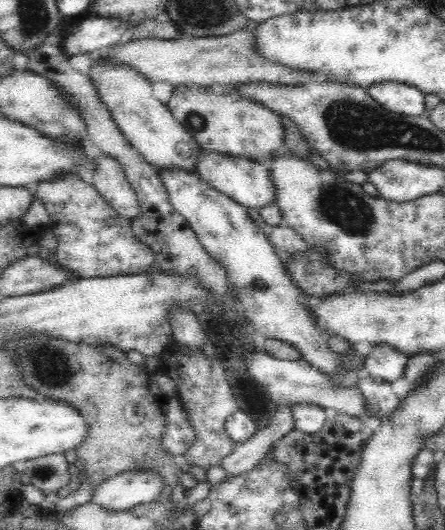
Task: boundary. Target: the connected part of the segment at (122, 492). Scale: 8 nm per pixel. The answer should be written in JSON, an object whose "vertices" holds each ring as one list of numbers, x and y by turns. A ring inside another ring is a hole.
{"vertices":[[156,469,122,471,95,486,90,501,113,512,124,512,128,508,154,502,163,487,162,477]]}

